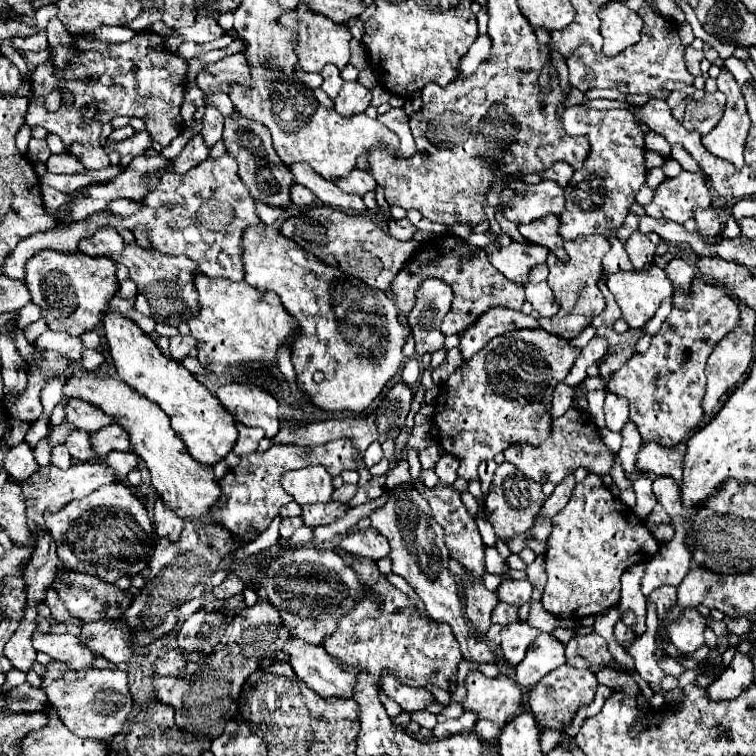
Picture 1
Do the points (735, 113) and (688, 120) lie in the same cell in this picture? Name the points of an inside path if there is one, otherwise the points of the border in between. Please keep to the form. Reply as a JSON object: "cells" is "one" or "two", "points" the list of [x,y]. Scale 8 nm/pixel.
{"cells":"two","points":[[703,137],[709,134],[723,118],[723,113],[726,109],[726,95],[719,91]]}

